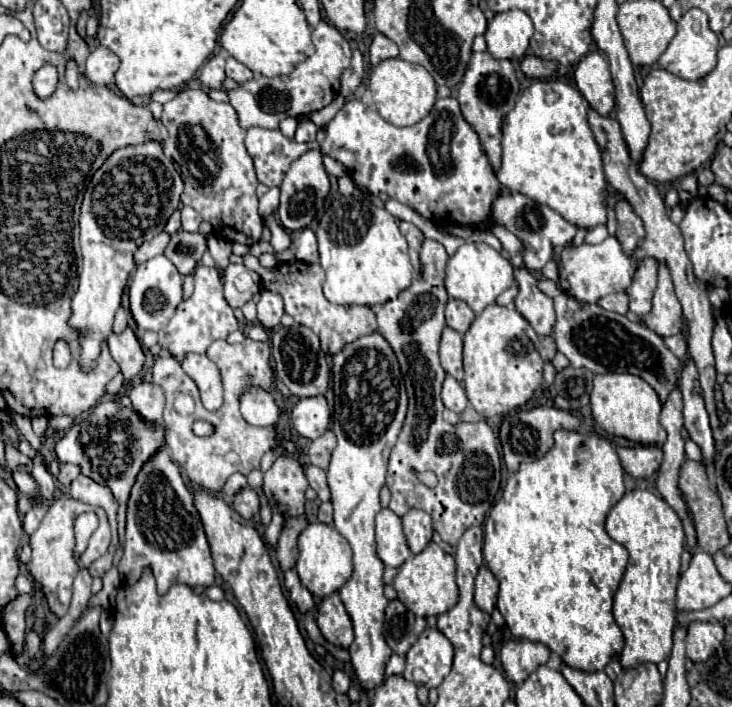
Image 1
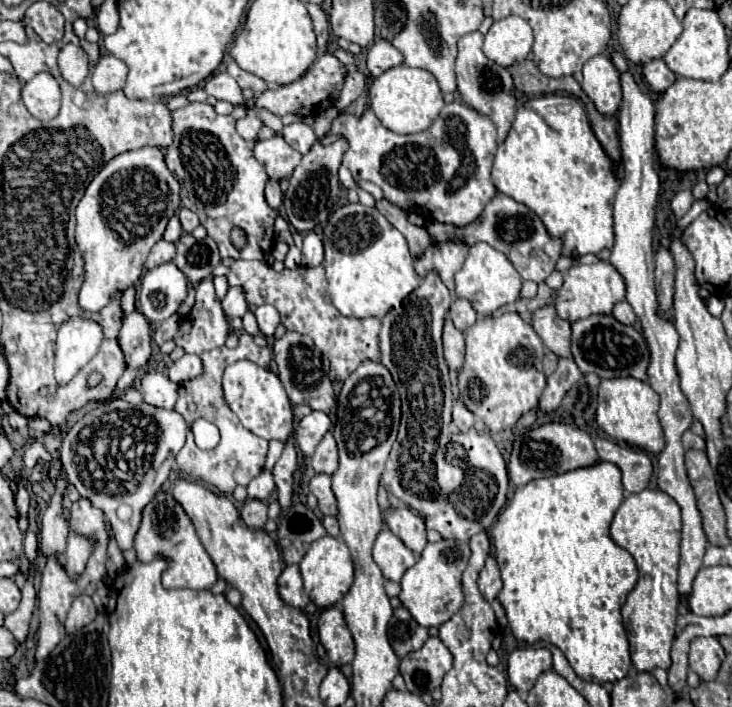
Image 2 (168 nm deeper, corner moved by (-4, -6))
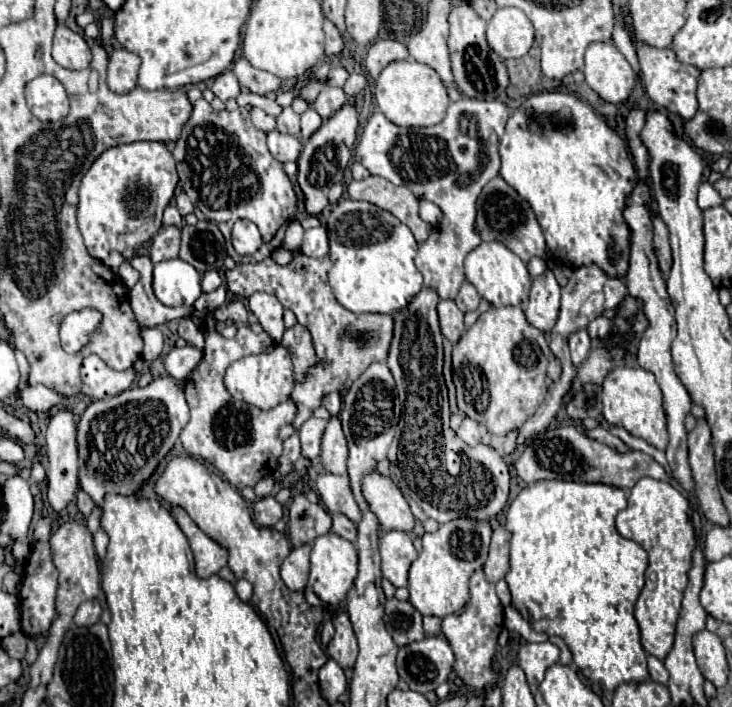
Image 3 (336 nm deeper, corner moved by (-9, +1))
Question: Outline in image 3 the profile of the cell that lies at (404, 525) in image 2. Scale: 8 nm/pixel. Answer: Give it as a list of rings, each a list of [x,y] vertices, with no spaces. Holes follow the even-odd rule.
[[[372,470],[362,476],[362,496],[372,514],[376,514],[378,522],[386,530],[402,530],[410,532],[414,526],[414,516],[404,500],[400,488],[378,470]]]

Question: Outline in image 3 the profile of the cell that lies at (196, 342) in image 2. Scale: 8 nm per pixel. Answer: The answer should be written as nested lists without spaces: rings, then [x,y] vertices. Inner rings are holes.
[[[210,270],[210,272],[206,272],[203,274],[201,287],[203,292],[211,292],[218,288],[222,284],[222,278],[220,278],[220,274],[216,272],[216,270]]]

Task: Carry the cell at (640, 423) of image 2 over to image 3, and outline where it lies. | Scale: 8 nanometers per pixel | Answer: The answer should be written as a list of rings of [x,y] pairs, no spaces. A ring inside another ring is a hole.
[[[616,366],[602,384],[603,417],[610,426],[622,426],[632,436],[646,440],[658,450],[666,450],[668,432],[666,432],[666,412],[662,404],[662,392],[654,376],[642,368]]]

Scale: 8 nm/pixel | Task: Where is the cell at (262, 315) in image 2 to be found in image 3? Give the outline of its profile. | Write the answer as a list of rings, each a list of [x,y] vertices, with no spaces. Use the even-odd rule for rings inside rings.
[[[254,292],[248,298],[248,308],[256,314],[260,326],[270,334],[270,338],[274,342],[280,342],[282,332],[284,332],[284,322],[282,322],[284,308],[278,302],[278,298],[274,298],[274,294]]]

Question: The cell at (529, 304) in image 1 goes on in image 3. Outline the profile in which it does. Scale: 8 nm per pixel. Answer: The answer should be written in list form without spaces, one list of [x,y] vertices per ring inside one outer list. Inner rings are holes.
[[[580,330],[580,332],[572,334],[570,340],[568,340],[568,346],[570,346],[570,354],[572,354],[572,364],[580,366],[584,362],[584,358],[588,356],[588,352],[590,352],[590,336],[588,336],[588,332]]]

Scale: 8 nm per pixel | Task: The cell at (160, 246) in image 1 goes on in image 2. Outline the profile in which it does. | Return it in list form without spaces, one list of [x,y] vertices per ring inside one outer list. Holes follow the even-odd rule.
[[[161,239],[161,241],[151,249],[145,267],[147,267],[147,269],[153,269],[153,267],[157,267],[157,265],[161,265],[161,263],[173,261],[173,257],[175,257],[175,245]]]

